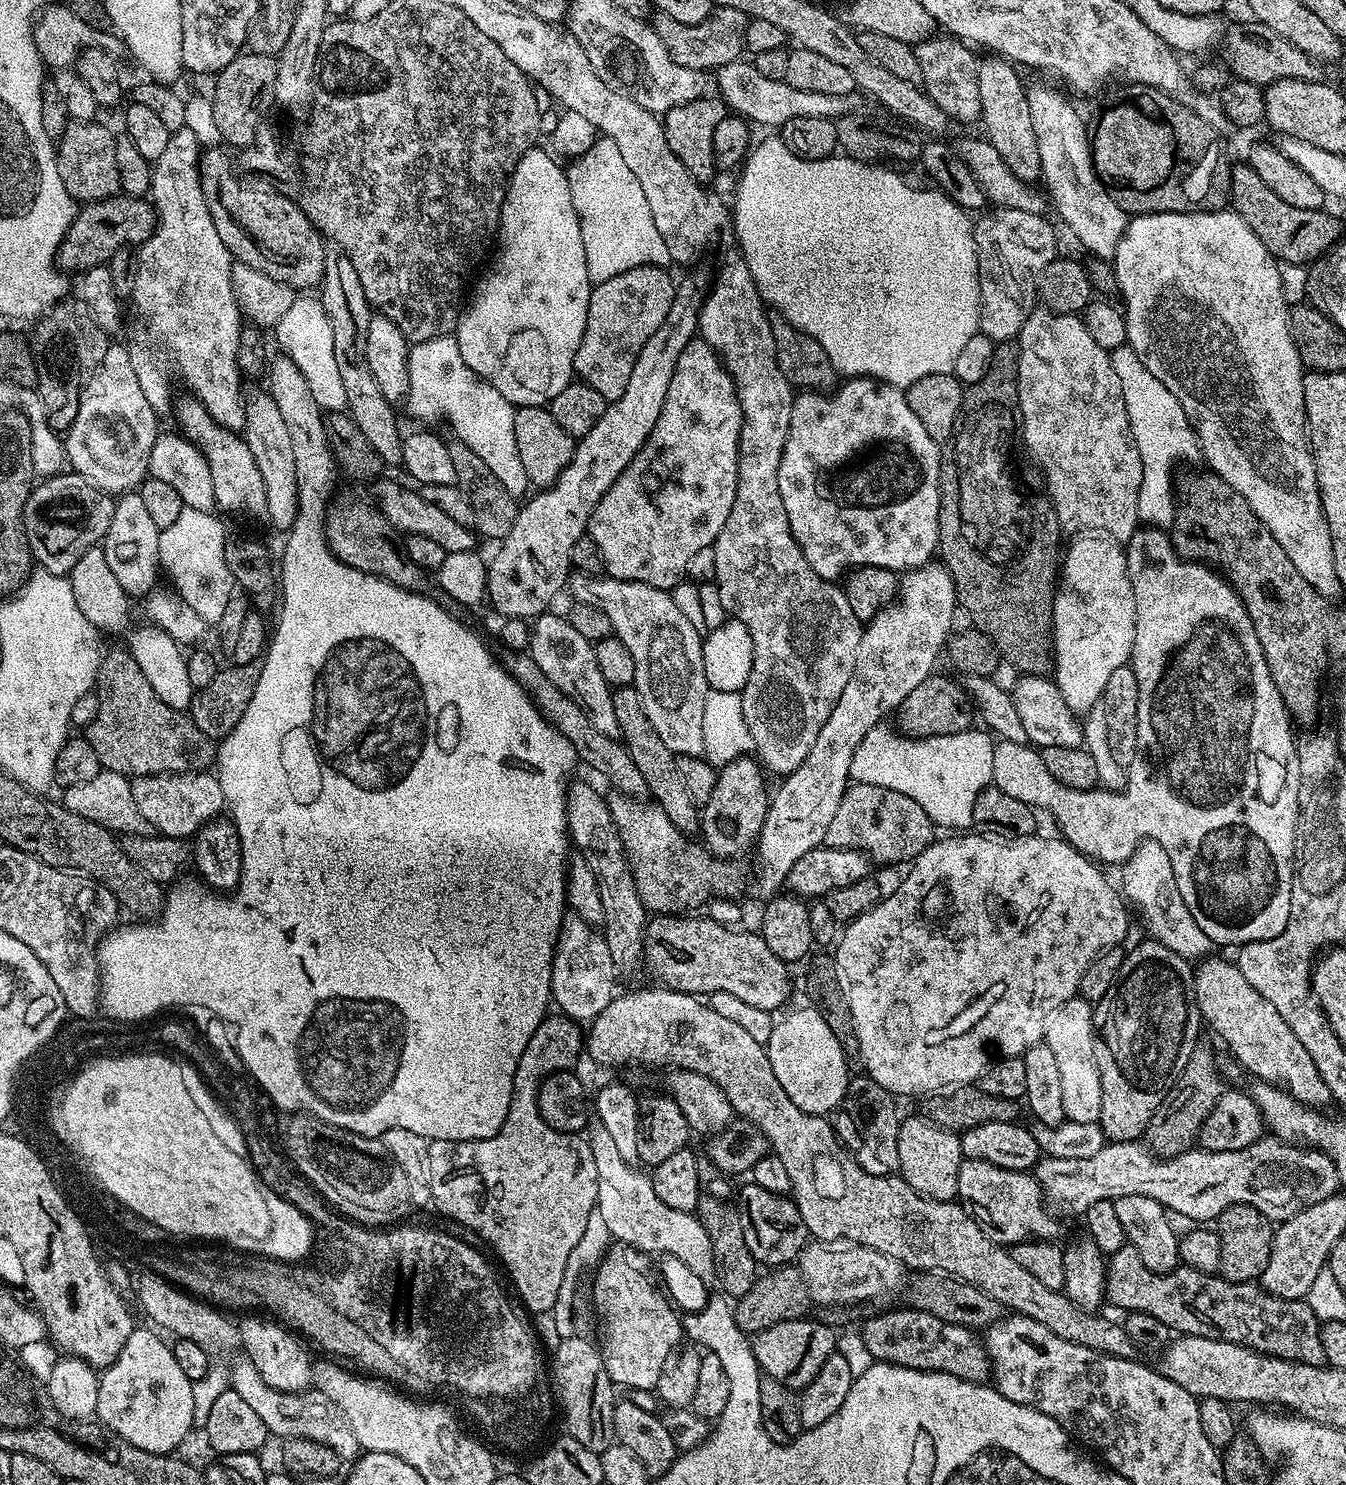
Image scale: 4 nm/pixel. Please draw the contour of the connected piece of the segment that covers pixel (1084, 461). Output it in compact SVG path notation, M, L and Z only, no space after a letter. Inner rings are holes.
M1040 306L1026 318L1018 335L1016 353L1022 444L1027 455L1029 452L1037 460L1035 463L1042 473L1046 495L1052 501L1060 525L1084 524L1080 526L1106 531L1117 540L1127 542L1138 527L1142 458L1130 434L1122 382L1118 382L1118 374L1114 374L1109 349L1104 349L1098 341L1085 321L1076 314L1050 312Z

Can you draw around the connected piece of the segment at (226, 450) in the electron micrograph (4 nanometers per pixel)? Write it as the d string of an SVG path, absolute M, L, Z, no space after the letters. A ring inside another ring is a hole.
M187 398L175 405L174 417L180 423L184 439L195 444L210 466L210 476L215 482L215 498L219 507L228 512L241 512L244 516L267 517L266 487L262 473L250 452L243 435L231 428L223 428L195 398Z

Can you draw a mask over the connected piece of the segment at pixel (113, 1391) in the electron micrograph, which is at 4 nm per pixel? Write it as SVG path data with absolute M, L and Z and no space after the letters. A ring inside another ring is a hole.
M133 1327L130 1338L126 1338L126 1346L122 1346L118 1358L109 1368L103 1369L96 1416L109 1433L121 1436L126 1442L147 1452L172 1454L187 1438L188 1431L194 1428L194 1390L192 1380L178 1366L178 1359L174 1358L171 1347L167 1343L164 1345L165 1337L157 1334L151 1327L148 1328Z

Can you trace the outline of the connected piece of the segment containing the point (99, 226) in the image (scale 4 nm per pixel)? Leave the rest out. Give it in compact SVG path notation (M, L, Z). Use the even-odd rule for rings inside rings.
M117 194L110 199L91 201L77 213L70 230L64 235L57 252L57 265L70 274L101 266L108 263L114 253L144 244L157 226L157 213L143 197Z

